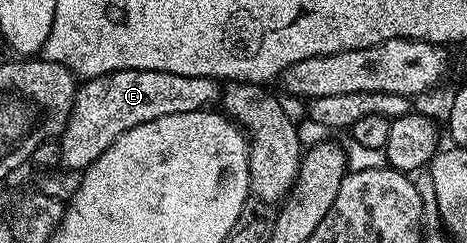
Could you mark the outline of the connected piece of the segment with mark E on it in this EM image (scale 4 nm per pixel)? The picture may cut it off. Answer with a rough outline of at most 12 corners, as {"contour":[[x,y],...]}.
{"contour":[[113,71],[75,90],[58,143],[83,170],[128,129],[221,100],[215,79]]}

